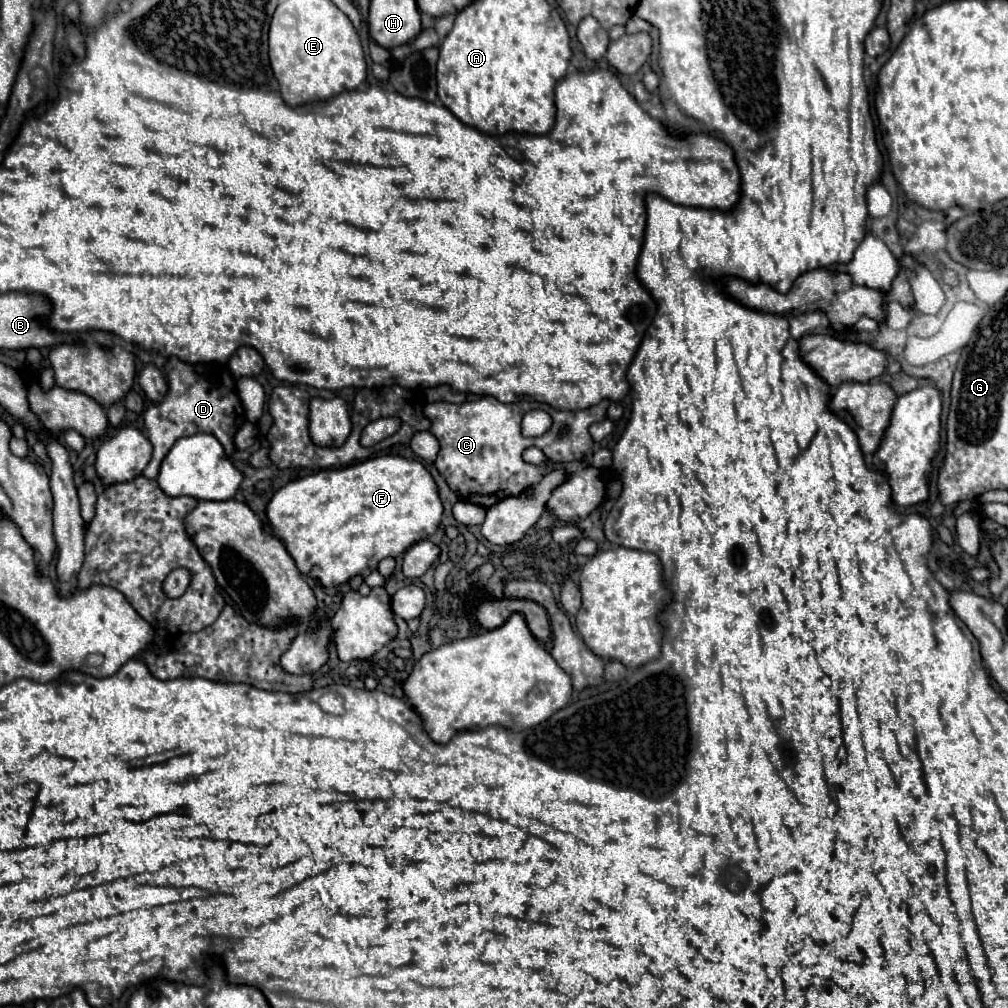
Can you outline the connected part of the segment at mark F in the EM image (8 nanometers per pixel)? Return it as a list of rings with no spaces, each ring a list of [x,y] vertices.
[[[403,456],[369,458],[347,468],[323,469],[293,480],[275,492],[267,510],[273,534],[285,542],[299,572],[317,578],[325,588],[339,586],[359,574],[371,574],[383,558],[396,558],[409,544],[431,536],[443,516],[443,504],[433,476],[419,460],[407,460]]]

